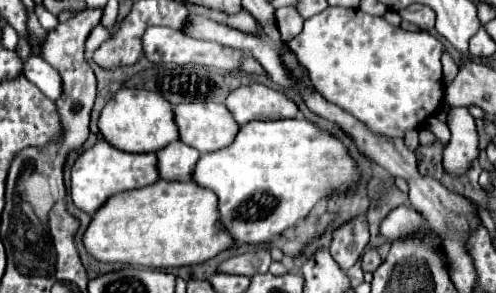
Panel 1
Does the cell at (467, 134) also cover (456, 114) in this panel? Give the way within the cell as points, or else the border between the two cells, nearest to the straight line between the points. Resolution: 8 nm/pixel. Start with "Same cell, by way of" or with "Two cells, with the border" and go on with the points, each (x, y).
Same cell, by way of (459, 127)

